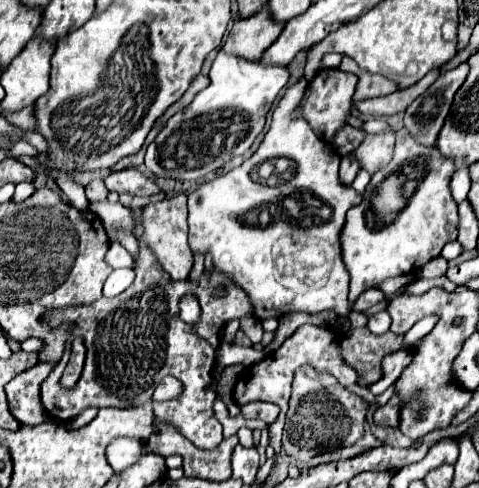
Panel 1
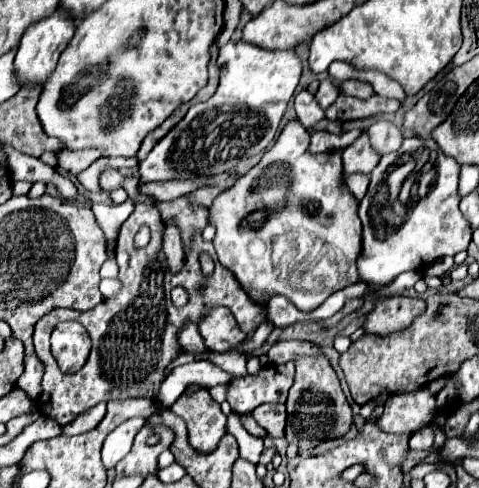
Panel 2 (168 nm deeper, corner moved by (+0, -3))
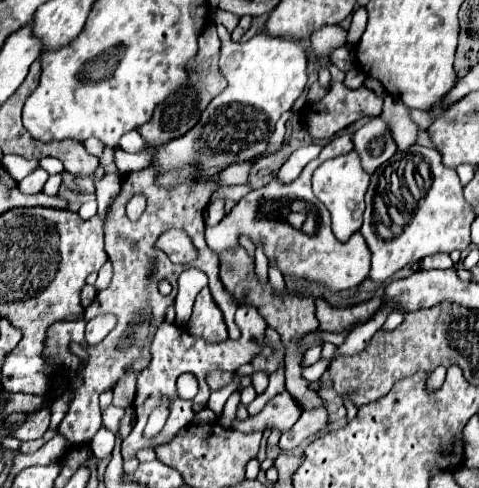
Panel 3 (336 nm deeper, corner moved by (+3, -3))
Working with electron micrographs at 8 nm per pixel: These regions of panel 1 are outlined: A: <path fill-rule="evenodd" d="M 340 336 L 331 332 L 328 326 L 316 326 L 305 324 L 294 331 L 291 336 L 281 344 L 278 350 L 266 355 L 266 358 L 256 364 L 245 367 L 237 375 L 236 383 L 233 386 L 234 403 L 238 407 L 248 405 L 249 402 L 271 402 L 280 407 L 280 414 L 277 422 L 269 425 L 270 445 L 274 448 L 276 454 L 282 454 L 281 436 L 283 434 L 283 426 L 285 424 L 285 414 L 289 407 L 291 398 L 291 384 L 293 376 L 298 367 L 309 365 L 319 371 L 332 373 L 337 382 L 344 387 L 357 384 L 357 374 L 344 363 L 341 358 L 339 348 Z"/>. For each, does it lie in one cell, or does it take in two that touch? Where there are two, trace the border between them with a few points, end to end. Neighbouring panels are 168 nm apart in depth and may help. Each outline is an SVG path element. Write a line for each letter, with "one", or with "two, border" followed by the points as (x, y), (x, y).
A: one

